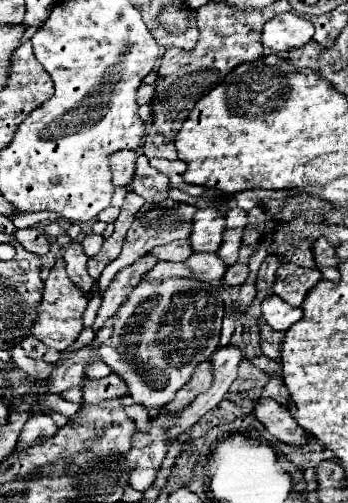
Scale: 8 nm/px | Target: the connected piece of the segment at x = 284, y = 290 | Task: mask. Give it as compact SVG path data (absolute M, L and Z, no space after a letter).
M287 262L277 272L277 280L273 284L273 292L287 300L293 306L301 306L307 292L323 278L319 268L301 268L291 262Z

